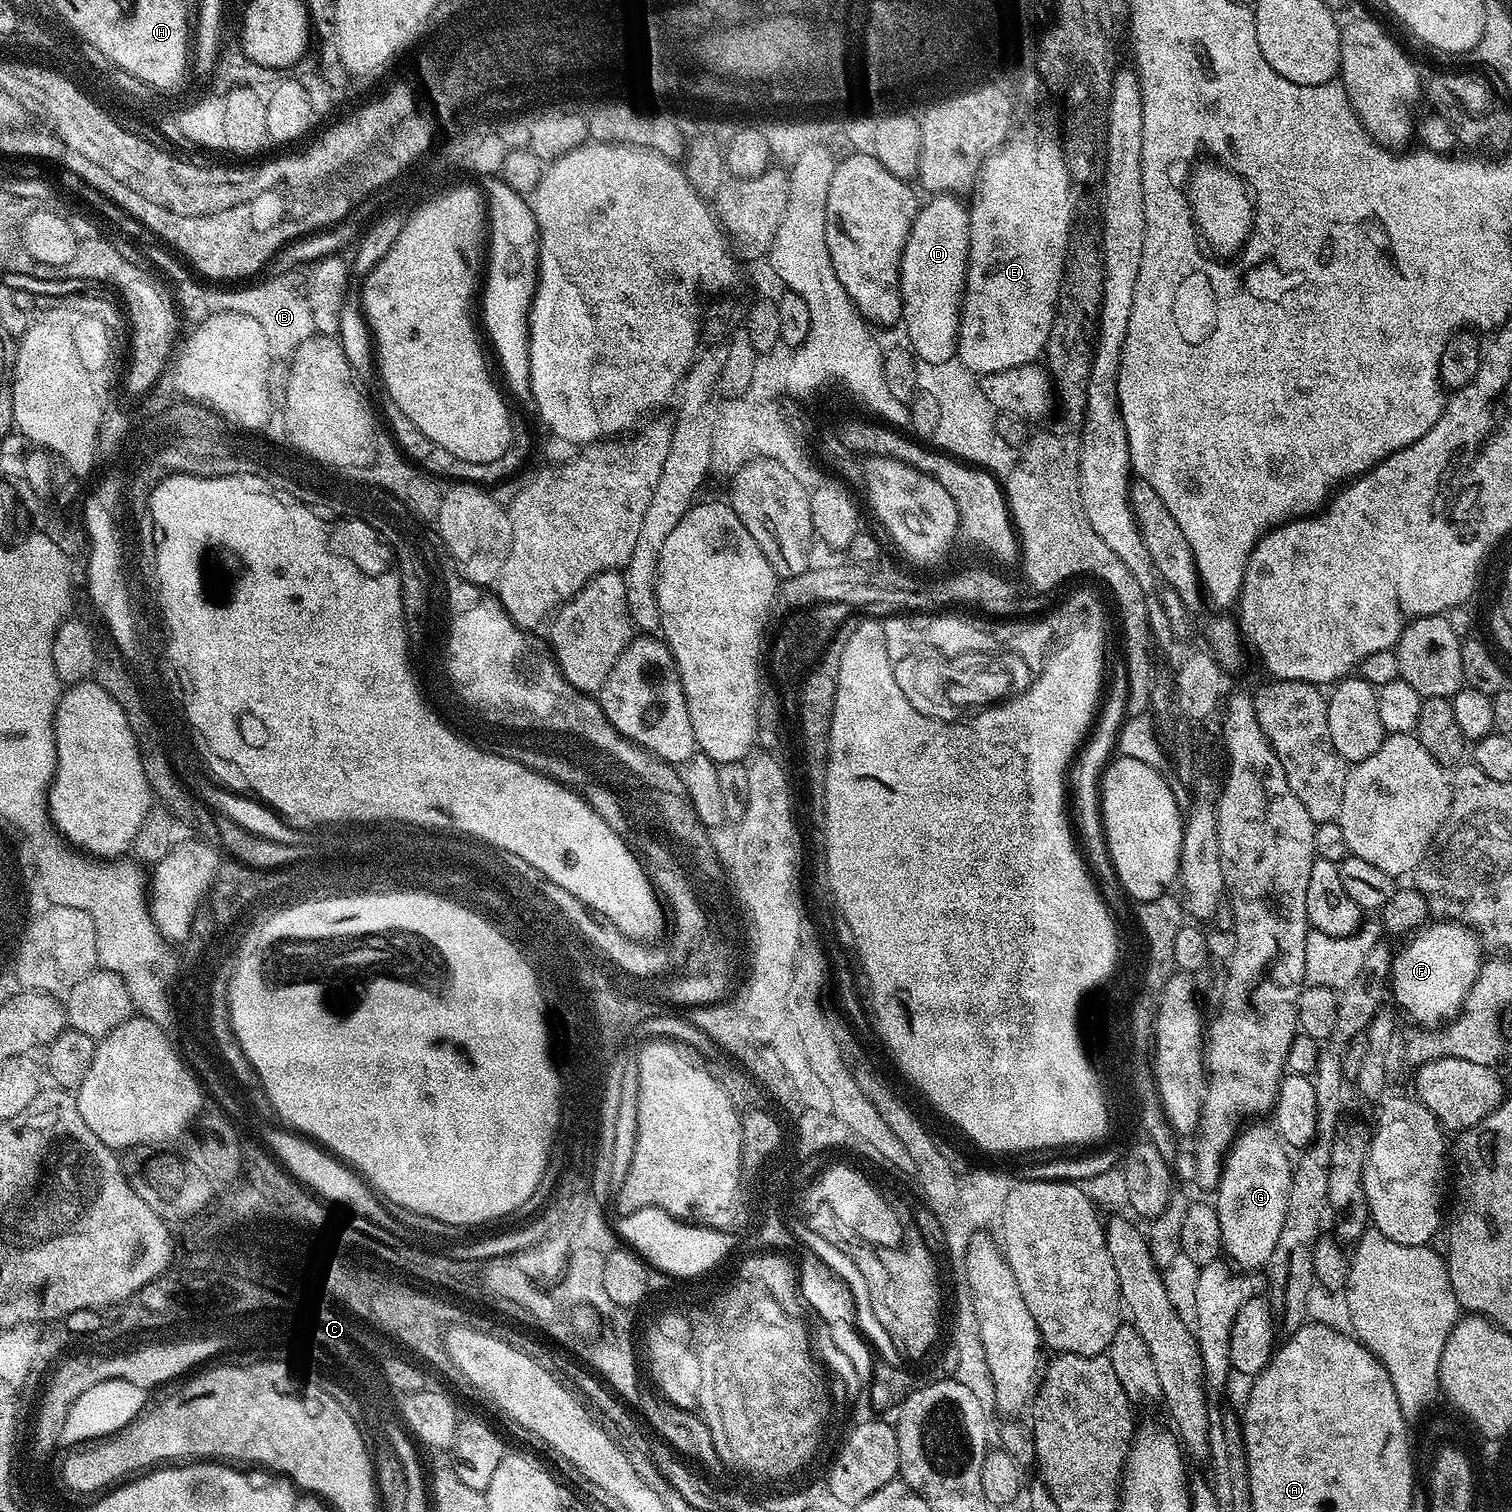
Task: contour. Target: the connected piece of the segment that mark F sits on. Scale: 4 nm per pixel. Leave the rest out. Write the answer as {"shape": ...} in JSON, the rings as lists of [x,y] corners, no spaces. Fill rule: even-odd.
{"shape":[[[1437,919],[1407,937],[1408,945],[1392,957],[1390,996],[1424,1030],[1436,1030],[1460,1015],[1480,974],[1482,941],[1466,924]],[[1436,923],[1436,924],[1432,924]]]}

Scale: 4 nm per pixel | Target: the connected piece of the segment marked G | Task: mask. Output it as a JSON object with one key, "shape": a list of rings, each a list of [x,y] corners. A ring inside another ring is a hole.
{"shape":[[[1254,1122],[1237,1133],[1231,1147],[1225,1153],[1224,1166],[1221,1168],[1220,1180],[1214,1190],[1216,1200],[1214,1207],[1222,1228],[1223,1242],[1221,1247],[1229,1261],[1239,1269],[1254,1272],[1263,1269],[1274,1252],[1274,1245],[1282,1232],[1285,1221],[1286,1206],[1289,1204],[1292,1189],[1292,1174],[1294,1166],[1290,1160],[1289,1151],[1273,1125]]]}

